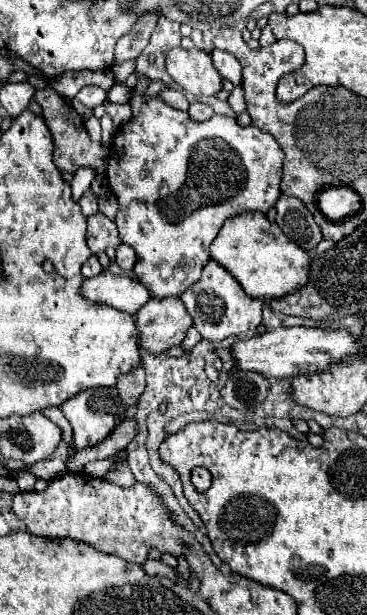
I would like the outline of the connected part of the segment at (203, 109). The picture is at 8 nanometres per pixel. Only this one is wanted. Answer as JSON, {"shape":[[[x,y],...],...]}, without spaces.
{"shape":[[[192,102],[190,108],[188,108],[188,114],[192,120],[208,120],[212,118],[212,108],[208,104],[202,104],[202,102]]]}

